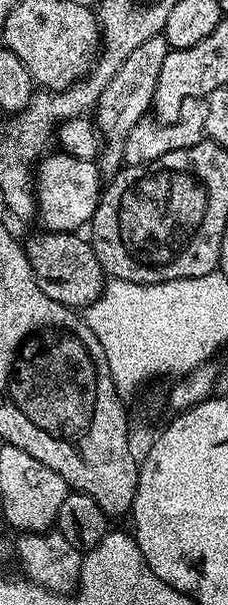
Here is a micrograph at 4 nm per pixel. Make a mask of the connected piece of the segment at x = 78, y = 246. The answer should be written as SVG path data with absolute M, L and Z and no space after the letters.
M67 231L40 234L34 239L26 238L23 243L39 289L43 289L51 301L59 301L65 307L84 309L92 305L101 296L107 282L105 270L99 265L99 257L95 257L92 242L88 238L80 239L80 234Z

